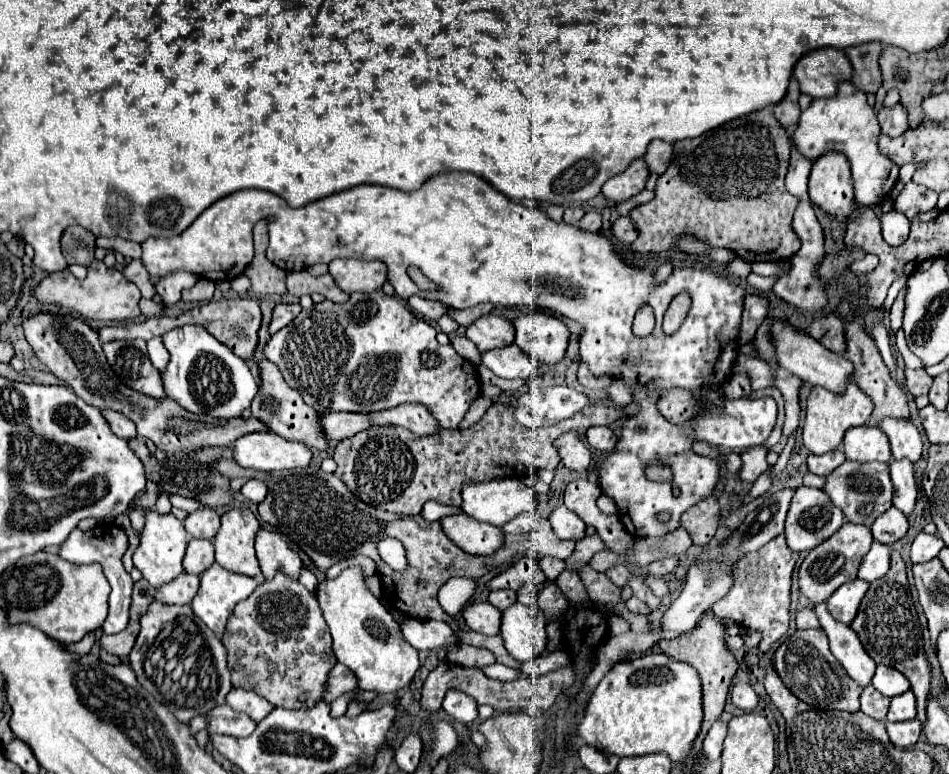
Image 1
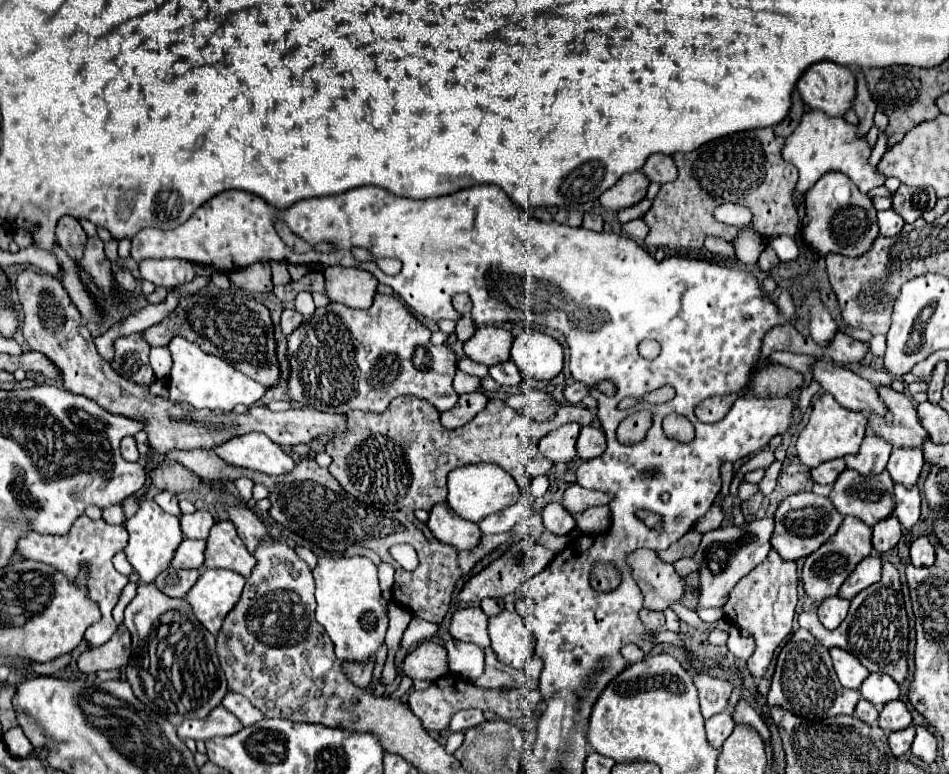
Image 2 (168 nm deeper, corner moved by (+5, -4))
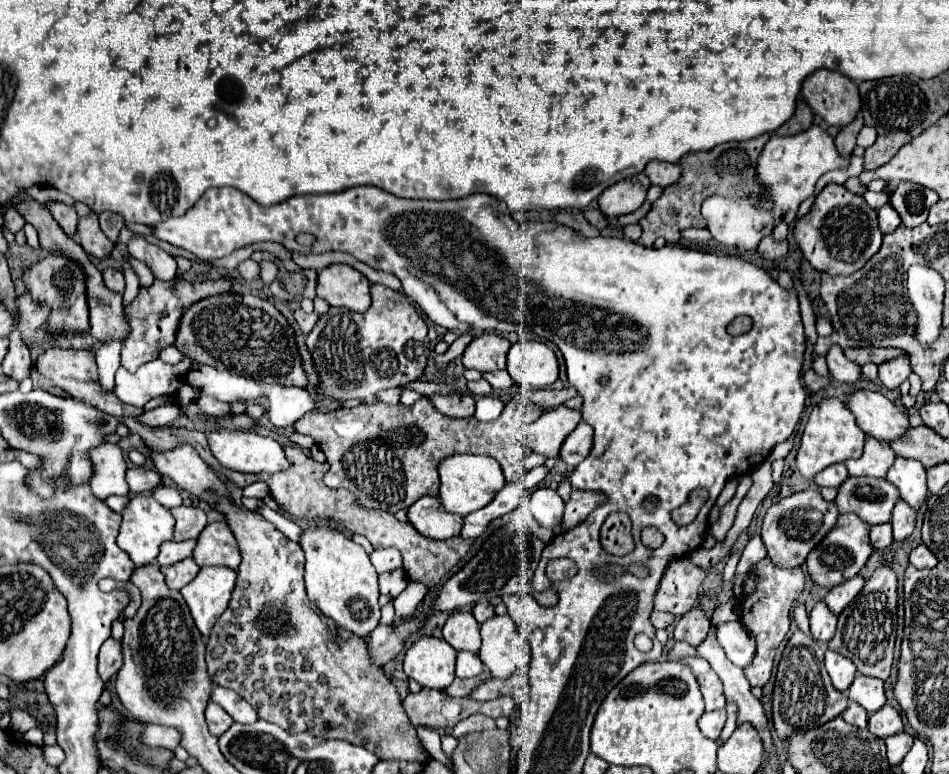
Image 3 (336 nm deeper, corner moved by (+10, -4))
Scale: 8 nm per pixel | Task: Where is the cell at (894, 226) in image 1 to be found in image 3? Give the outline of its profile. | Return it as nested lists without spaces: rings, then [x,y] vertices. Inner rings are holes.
[[[884,205],[878,209],[878,225],[882,233],[892,233],[900,225],[900,215],[892,209],[892,205]]]

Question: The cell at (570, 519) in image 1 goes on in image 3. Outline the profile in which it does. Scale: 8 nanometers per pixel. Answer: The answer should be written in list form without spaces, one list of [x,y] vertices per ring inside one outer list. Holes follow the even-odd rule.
[[[540,487],[530,497],[530,511],[542,527],[554,529],[562,521],[564,501],[560,499],[560,495],[556,491],[552,491],[548,487]]]

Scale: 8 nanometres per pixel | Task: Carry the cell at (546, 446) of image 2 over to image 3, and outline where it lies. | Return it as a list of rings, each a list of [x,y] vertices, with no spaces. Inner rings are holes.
[[[564,405],[546,411],[538,421],[526,429],[526,445],[544,457],[560,457],[560,447],[564,439],[578,427],[582,421],[580,411],[568,409]]]

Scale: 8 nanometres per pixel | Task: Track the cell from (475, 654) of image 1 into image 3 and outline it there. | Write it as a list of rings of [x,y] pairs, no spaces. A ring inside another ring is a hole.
[[[484,669],[484,673],[480,673],[478,677],[474,677],[474,679],[454,679],[454,683],[450,685],[450,687],[446,687],[444,691],[448,693],[448,695],[452,695],[452,697],[464,697],[464,695],[470,695],[480,683],[484,683],[484,681],[488,681],[488,679],[492,679],[492,675],[488,673],[488,669]]]

